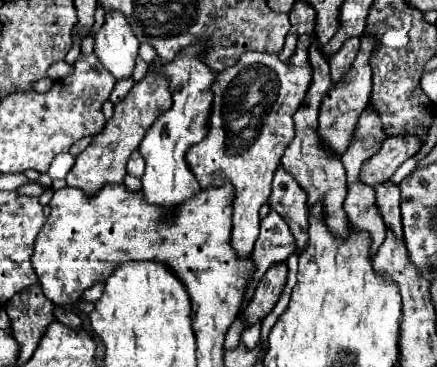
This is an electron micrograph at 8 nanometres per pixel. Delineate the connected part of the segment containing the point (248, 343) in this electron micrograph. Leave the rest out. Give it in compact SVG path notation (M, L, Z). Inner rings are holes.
M260 323L254 327L248 327L244 333L242 333L242 345L248 349L248 351L252 351L252 349L256 349L256 345L258 345L258 339L260 339Z

